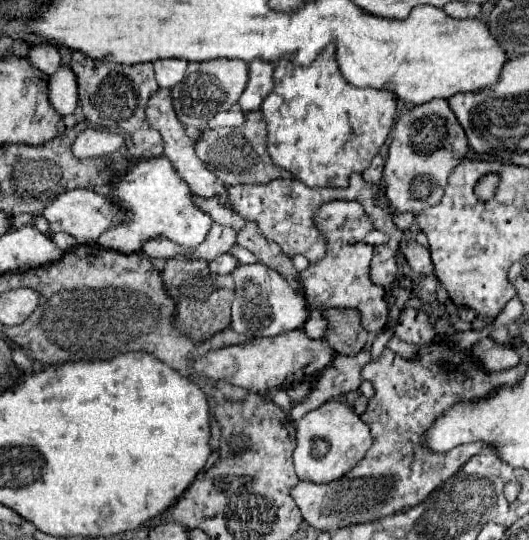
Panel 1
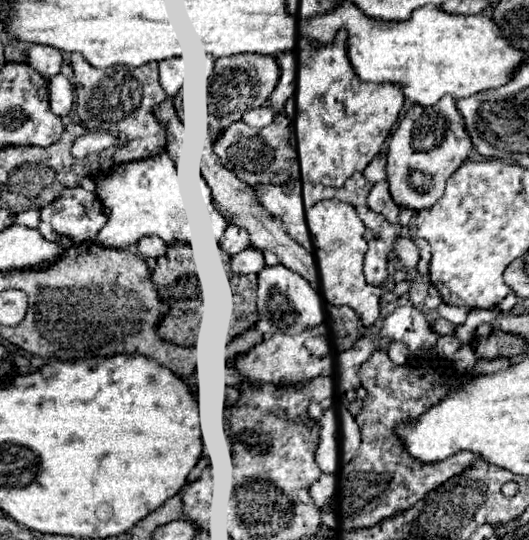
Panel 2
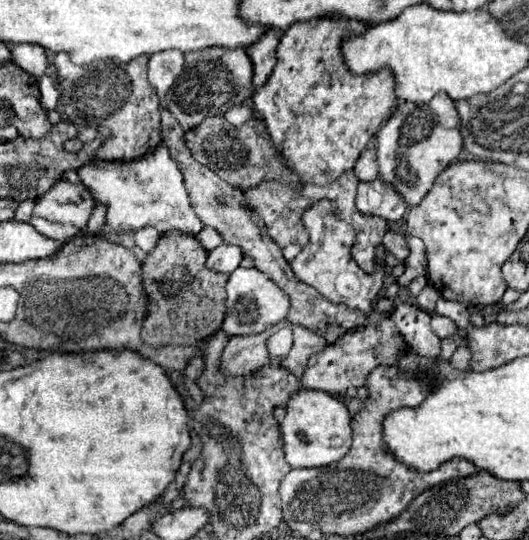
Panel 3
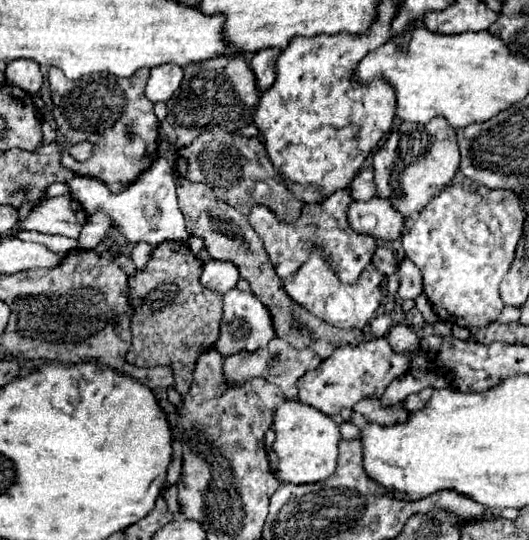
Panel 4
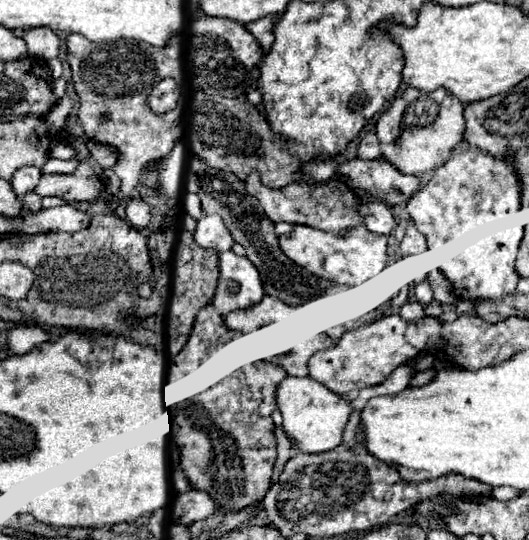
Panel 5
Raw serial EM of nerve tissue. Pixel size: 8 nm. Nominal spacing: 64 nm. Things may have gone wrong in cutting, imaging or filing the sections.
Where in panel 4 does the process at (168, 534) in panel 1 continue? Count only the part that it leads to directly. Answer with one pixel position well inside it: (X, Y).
(179, 536)

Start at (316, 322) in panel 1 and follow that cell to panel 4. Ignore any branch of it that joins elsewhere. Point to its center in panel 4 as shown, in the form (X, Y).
(351, 306)

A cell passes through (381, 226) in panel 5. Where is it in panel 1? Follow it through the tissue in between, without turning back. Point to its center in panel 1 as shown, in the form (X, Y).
(419, 258)

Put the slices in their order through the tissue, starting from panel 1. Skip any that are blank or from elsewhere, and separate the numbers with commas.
1, 2, 3, 4, 5

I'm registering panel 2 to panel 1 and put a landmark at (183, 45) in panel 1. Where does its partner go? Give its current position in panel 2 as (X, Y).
(209, 44)

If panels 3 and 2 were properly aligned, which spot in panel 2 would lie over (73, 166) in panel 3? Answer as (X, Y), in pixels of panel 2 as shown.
(79, 172)

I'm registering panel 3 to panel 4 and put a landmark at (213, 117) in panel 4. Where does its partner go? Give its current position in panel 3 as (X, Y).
(216, 99)

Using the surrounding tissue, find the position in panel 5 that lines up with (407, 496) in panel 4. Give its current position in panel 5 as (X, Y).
(418, 471)

